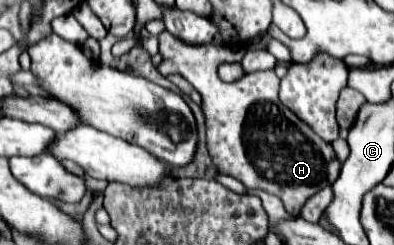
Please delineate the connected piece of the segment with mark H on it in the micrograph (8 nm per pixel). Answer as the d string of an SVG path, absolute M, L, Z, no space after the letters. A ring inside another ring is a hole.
M163 31L159 35L159 53L163 61L157 65L157 71L161 75L179 73L201 93L201 109L207 119L207 147L221 173L239 179L249 189L263 189L277 195L293 215L299 213L305 199L335 183L341 163L333 147L321 141L291 109L281 105L279 77L273 69L243 75L235 83L223 83L217 77L218 64L241 62L245 48L187 45Z

